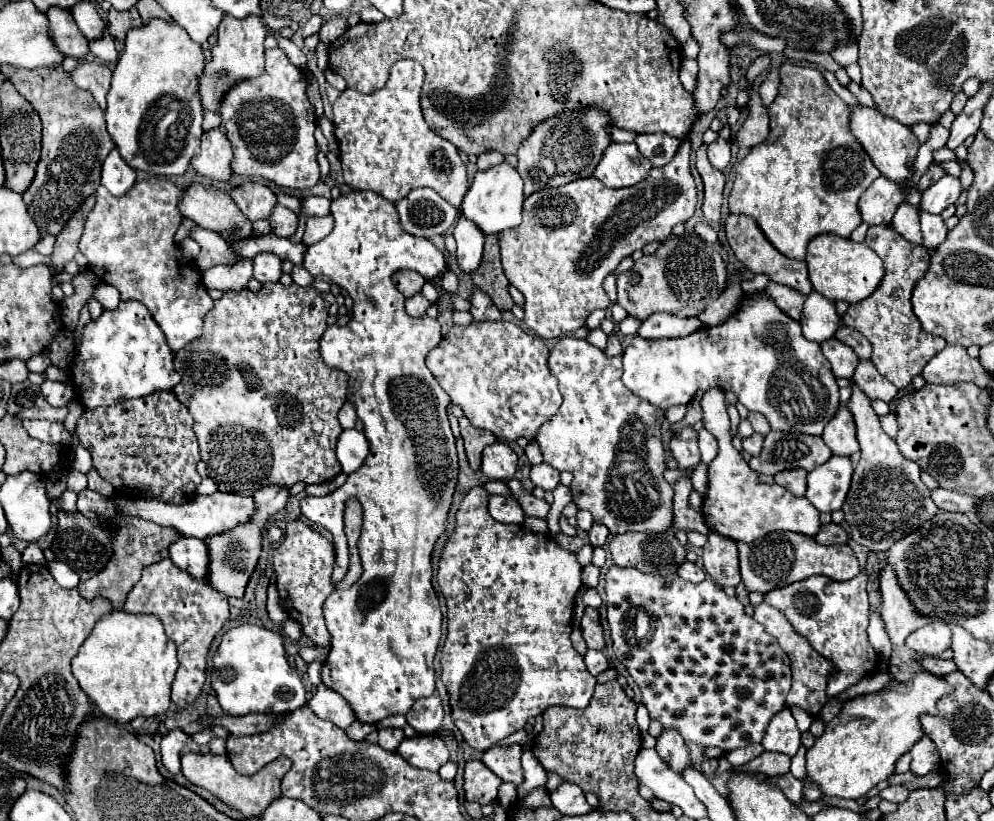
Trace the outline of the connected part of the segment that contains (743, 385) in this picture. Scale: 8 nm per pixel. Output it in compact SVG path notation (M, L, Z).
M751 296L743 298L737 312L733 312L723 324L701 328L683 338L645 340L635 336L623 354L623 384L637 398L647 400L661 410L677 404L689 404L697 390L731 390L749 412L761 412L771 430L821 436L825 424L837 412L837 382L827 358L821 352L821 346L805 340L801 334L801 324L787 318L787 314L783 314L775 302L767 302L767 298L757 298L755 302L749 300Z

